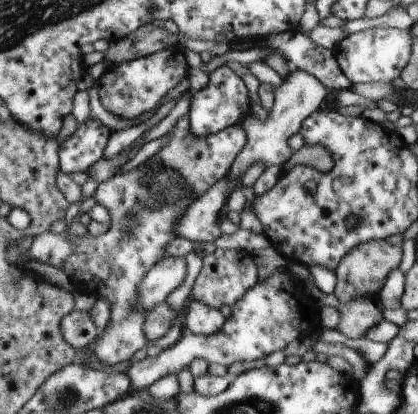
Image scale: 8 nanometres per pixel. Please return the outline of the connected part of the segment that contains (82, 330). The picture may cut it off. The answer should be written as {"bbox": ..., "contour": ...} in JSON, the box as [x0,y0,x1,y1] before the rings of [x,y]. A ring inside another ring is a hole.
{"bbox":[62,311,101,349],"contour":[[[71,311],[62,321],[63,336],[76,349],[93,347],[101,330],[94,325],[89,312]]]}

